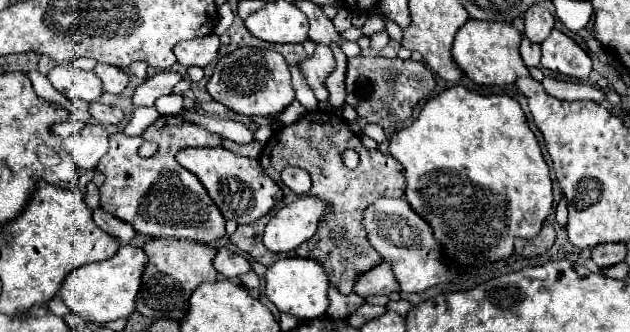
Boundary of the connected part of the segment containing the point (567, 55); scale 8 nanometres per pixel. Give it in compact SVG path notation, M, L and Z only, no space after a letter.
M559 30L541 44L541 66L577 80L587 80L593 70L589 54Z

